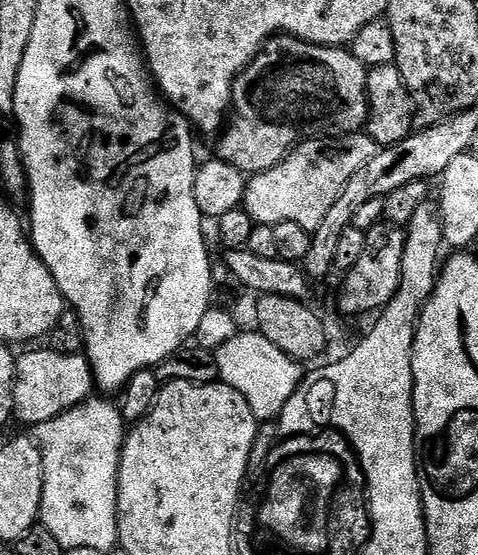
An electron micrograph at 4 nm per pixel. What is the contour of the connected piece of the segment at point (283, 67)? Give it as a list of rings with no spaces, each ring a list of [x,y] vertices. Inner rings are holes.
[[[284,33],[274,35],[272,39],[265,42],[264,47],[257,52],[257,56],[242,69],[240,75],[233,82],[231,114],[228,116],[227,126],[220,132],[219,140],[221,139],[221,144],[218,145],[216,154],[224,163],[229,163],[232,167],[239,169],[243,173],[256,173],[279,165],[279,161],[283,161],[286,155],[302,139],[344,137],[360,132],[369,121],[369,94],[367,93],[367,85],[365,84],[366,74],[367,68],[354,57],[352,50],[346,49],[345,47],[320,47],[314,43],[304,43],[302,39],[295,39],[293,36]]]

